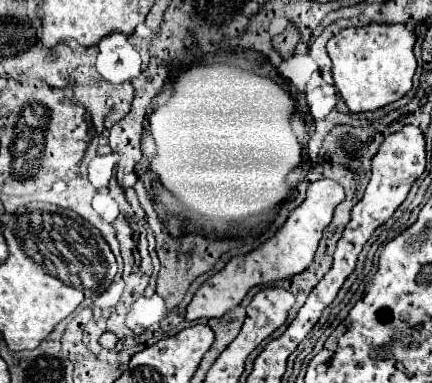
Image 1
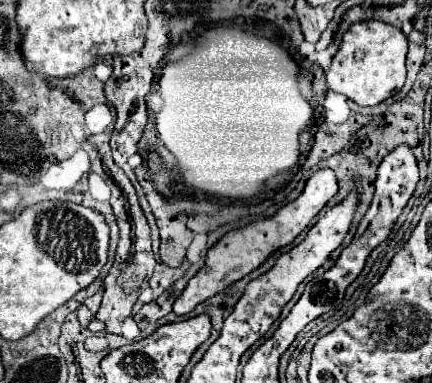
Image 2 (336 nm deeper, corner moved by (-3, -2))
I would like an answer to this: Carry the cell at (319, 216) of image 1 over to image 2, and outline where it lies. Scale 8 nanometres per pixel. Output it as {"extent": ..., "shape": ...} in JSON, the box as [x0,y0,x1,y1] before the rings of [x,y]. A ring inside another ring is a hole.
{"extent":[174,168,338,316],"shape":[[[328,168],[318,170],[308,178],[304,192],[294,202],[280,208],[272,218],[258,220],[258,222],[254,222],[254,224],[250,224],[250,226],[246,226],[242,230],[234,230],[234,232],[226,234],[216,246],[212,246],[208,250],[206,264],[188,282],[182,296],[174,302],[174,314],[178,314],[178,316],[190,314],[200,302],[224,292],[228,286],[232,286],[234,282],[238,282],[240,278],[244,278],[246,274],[250,274],[252,270],[262,266],[272,252],[288,246],[336,194],[338,194],[336,174],[332,170],[328,170]]]}

